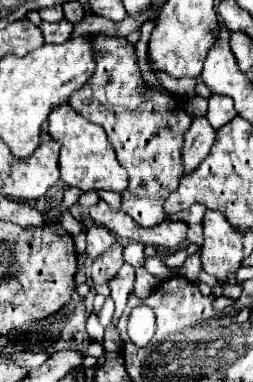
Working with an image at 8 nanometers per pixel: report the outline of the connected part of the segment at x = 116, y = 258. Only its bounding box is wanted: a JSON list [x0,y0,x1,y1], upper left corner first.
[91,243,123,285]

